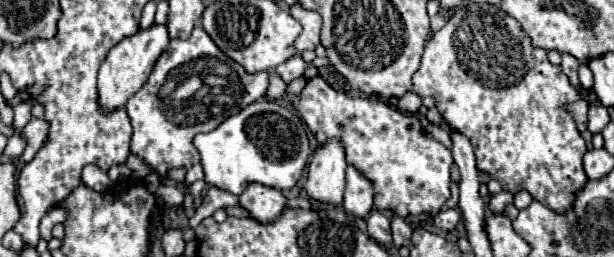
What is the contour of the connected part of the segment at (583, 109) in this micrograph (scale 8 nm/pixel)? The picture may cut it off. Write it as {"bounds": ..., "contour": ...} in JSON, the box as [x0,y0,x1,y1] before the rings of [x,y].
{"bounds":[569,101,588,132],"contour":[[[576,101],[575,104],[569,104],[569,112],[575,118],[575,124],[581,132],[587,130],[587,112],[588,104],[585,101]]]}

